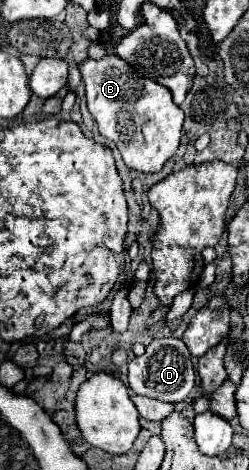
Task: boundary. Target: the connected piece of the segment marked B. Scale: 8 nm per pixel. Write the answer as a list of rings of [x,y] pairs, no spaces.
[[[117,55],[105,59],[85,59],[81,77],[87,89],[87,107],[97,121],[99,133],[113,141],[129,169],[157,173],[163,163],[177,153],[183,127],[183,111],[173,103],[169,89],[137,73]]]

